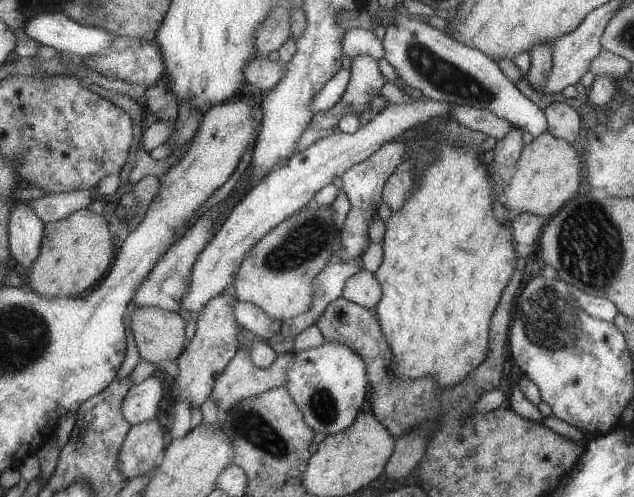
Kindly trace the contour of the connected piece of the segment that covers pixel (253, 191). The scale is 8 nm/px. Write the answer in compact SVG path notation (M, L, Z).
M421 97L417 102L408 102L402 104L388 105L378 114L366 123L365 126L359 128L355 133L348 134L338 132L332 133L330 136L315 141L301 152L297 152L288 158L287 164L280 165L268 173L258 185L253 186L230 210L227 219L220 225L216 234L211 238L211 242L199 254L199 258L193 265L191 278L189 279L188 292L179 305L181 309L188 312L197 313L210 298L216 296L219 292L230 289L230 283L234 276L234 271L240 266L244 260L245 254L249 248L252 248L268 231L271 231L281 220L284 220L289 214L297 211L300 207L308 203L312 203L312 198L320 188L324 188L326 184L338 182L341 174L346 172L352 166L360 164L367 159L373 152L376 152L380 146L386 144L391 138L398 136L404 130L414 128L418 123L424 122L432 117L440 115L449 115L449 108L454 105L442 101L433 101Z

